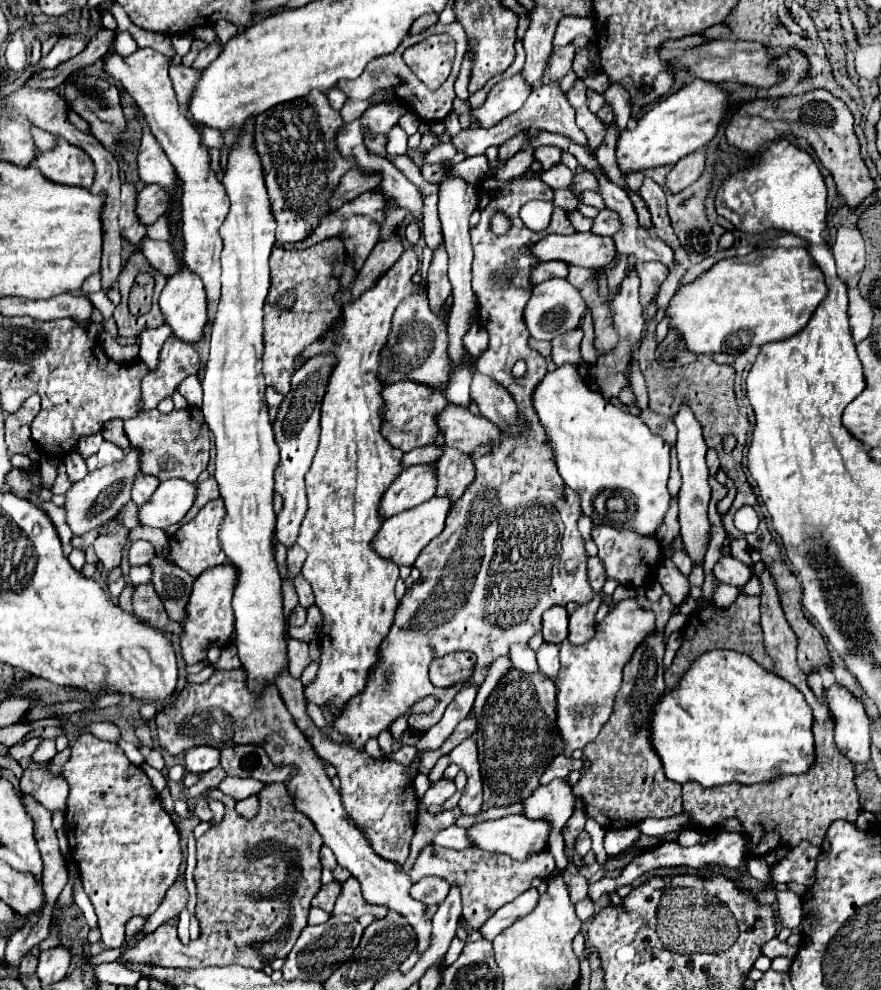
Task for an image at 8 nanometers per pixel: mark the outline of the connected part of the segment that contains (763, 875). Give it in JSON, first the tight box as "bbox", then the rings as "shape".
{"bbox":[747,857,788,891],"shape":[[[750,857],[747,860],[747,869],[748,872],[759,882],[769,883],[774,886],[778,891],[788,890],[788,887],[785,883],[776,883],[772,880],[771,875],[768,874],[770,871],[770,866],[765,861],[765,858],[762,857]]]}

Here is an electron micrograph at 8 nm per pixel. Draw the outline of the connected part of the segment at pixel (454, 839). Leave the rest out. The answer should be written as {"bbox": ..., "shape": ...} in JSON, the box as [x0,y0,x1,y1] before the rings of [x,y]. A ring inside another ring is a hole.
{"bbox":[433,825,472,849],"shape":[[[452,825],[448,829],[442,829],[433,839],[433,844],[442,845],[442,847],[452,847],[452,849],[466,849],[472,847],[468,843],[468,833],[466,828]]]}

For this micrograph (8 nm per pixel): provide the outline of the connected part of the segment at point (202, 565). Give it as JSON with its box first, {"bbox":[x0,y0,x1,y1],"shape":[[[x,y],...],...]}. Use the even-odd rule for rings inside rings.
{"bbox":[170,499,226,577],"shape":[[[214,499],[208,501],[194,519],[190,519],[186,525],[182,525],[172,537],[170,537],[170,559],[182,567],[184,571],[188,571],[192,577],[198,577],[202,571],[216,567],[216,565],[224,565],[226,563],[226,555],[224,551],[220,551],[220,541],[218,541],[218,529],[220,523],[224,521],[224,501],[222,499]]]}

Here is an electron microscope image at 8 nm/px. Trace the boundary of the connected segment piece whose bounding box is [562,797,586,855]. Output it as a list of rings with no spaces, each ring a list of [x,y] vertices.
[[[577,797],[575,811],[571,818],[568,820],[568,823],[566,824],[562,833],[565,842],[564,851],[567,855],[571,855],[576,851],[576,838],[584,830],[585,822],[586,814],[584,803],[581,798]]]

